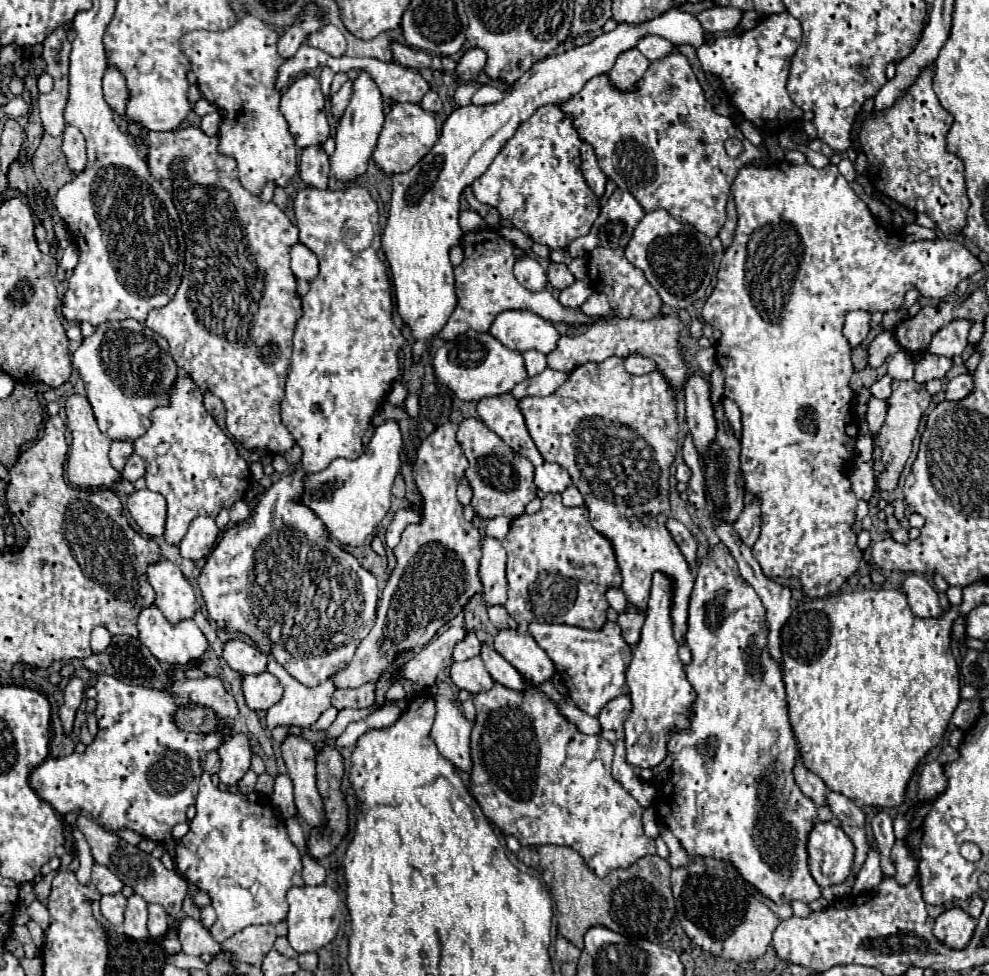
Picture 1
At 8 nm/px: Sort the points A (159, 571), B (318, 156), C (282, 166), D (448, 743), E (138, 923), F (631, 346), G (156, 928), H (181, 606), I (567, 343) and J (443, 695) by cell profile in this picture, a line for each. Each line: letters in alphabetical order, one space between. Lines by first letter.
A H
B
C
D J
E
F I
G

